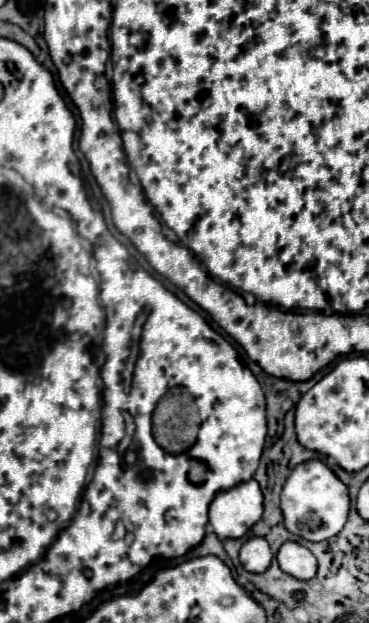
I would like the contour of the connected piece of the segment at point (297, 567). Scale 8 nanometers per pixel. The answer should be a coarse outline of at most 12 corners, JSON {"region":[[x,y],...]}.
{"region":[[296,541],[282,543],[276,559],[296,579],[316,575],[316,557]]}

